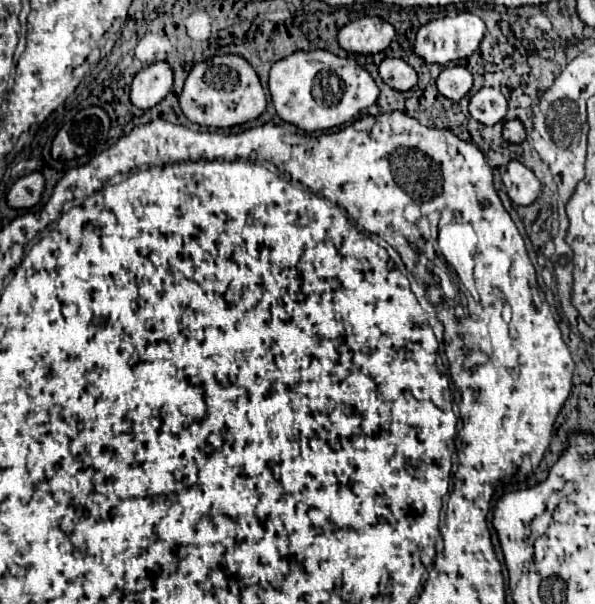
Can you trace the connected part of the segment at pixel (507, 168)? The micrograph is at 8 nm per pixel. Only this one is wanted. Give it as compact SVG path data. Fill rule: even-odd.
M511 160L501 168L501 178L507 188L507 196L517 206L533 204L541 192L541 184L537 176L517 160Z

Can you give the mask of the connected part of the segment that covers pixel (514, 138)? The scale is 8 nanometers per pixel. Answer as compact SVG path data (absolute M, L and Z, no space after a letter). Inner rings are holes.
M507 120L503 124L503 138L513 142L513 144L519 144L525 140L525 128L519 120Z

